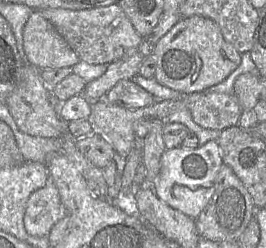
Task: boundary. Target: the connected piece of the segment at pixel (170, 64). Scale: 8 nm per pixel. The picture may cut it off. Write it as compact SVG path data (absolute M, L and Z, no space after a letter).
M203 16L181 20L156 44L155 80L183 95L202 92L225 80L241 62L241 54L222 36L218 24Z

